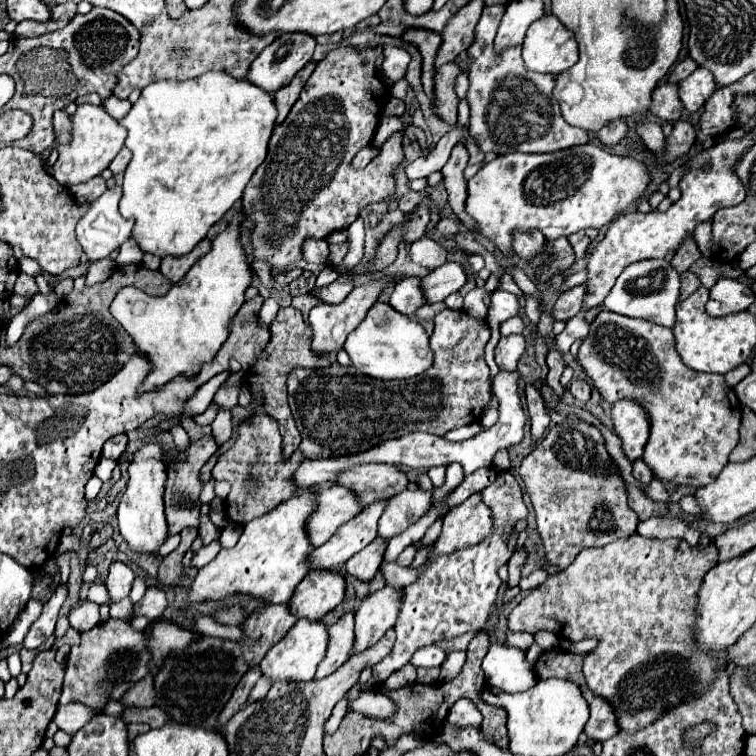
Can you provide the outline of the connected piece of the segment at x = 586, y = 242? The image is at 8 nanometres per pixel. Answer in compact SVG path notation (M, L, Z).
M583 229L583 231L579 231L579 233L569 235L569 241L571 241L573 249L575 249L575 259L577 259L577 261L585 257L585 253L587 253L591 241L597 237L597 233L599 233L597 229Z

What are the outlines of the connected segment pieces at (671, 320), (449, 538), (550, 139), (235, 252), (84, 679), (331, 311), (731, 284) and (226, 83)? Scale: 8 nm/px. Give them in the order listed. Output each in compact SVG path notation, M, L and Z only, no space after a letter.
M653 259L653 261L637 261L629 265L605 297L605 307L613 313L621 313L625 317L639 317L647 319L657 325L673 327L675 325L675 309L681 295L681 277L669 265L667 259Z
M473 493L463 503L449 509L443 519L443 531L433 543L435 555L451 555L465 547L481 543L493 533L493 513L481 501L481 493Z
M491 5L483 9L483 15L479 19L477 31L475 31L475 43L467 49L469 57L475 59L475 63L469 69L469 79L471 87L467 91L469 107L471 107L471 121L469 121L469 135L475 139L477 147L483 153L495 153L503 155L509 151L519 151L519 153L553 153L561 149L569 149L575 145L585 145L587 143L587 131L571 127L559 111L559 103L553 99L553 87L555 87L555 75L541 75L535 71L525 69L523 57L521 57L521 47L511 47L505 49L505 53L495 55L493 51L493 39L499 27L499 21L503 17L503 5Z
M235 217L229 227L217 235L211 251L163 297L151 297L135 287L125 287L113 299L111 315L133 337L137 349L153 363L153 371L145 379L141 391L155 389L177 375L195 375L225 343L229 321L245 303L243 293L251 285L251 269L239 245L239 223L241 217Z
M109 619L107 623L99 623L89 631L81 631L81 643L71 647L69 659L67 659L67 671L65 671L65 683L63 683L63 693L59 703L71 703L71 701L81 701L97 711L103 711L103 705L109 697L113 699L121 699L121 695L135 685L139 679L143 679L147 675L147 663L149 663L149 653L145 651L143 645L143 633L131 629L129 623L121 621L121 619Z
M391 279L387 281L381 281L381 283L371 283L371 285L361 285L361 287L355 287L347 299L339 305L329 305L329 303L319 303L311 309L309 313L309 325L313 329L313 339L311 339L311 349L313 349L313 355L319 355L319 357L327 357L327 355L337 355L339 351L343 351L343 343L347 339L347 335L363 321L367 309L377 301L377 297L381 295L381 291L389 285Z
M719 279L709 291L707 313L713 317L723 317L729 313L745 311L753 303L753 291L737 279Z
M209 71L193 81L157 81L145 87L139 101L119 121L129 133L125 147L133 153L125 171L119 209L123 217L135 219L133 237L139 247L159 257L189 253L207 235L209 227L241 199L245 185L267 155L275 119L273 93L265 93L251 81L235 79L225 71Z

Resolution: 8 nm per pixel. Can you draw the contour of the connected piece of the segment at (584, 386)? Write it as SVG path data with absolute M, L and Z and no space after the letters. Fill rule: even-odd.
M573 379L569 383L569 391L573 393L575 399L579 399L583 403L587 403L589 397L591 397L591 385L587 381L583 381L583 379Z

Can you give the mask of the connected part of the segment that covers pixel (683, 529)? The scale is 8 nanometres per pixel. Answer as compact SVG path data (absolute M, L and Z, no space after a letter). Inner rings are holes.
M657 517L657 519L647 519L641 521L637 527L637 533L643 537L651 539L667 539L667 537L677 537L685 539L689 545L697 545L699 541L699 529L693 529L685 525L683 521L677 519L667 519L667 517Z

